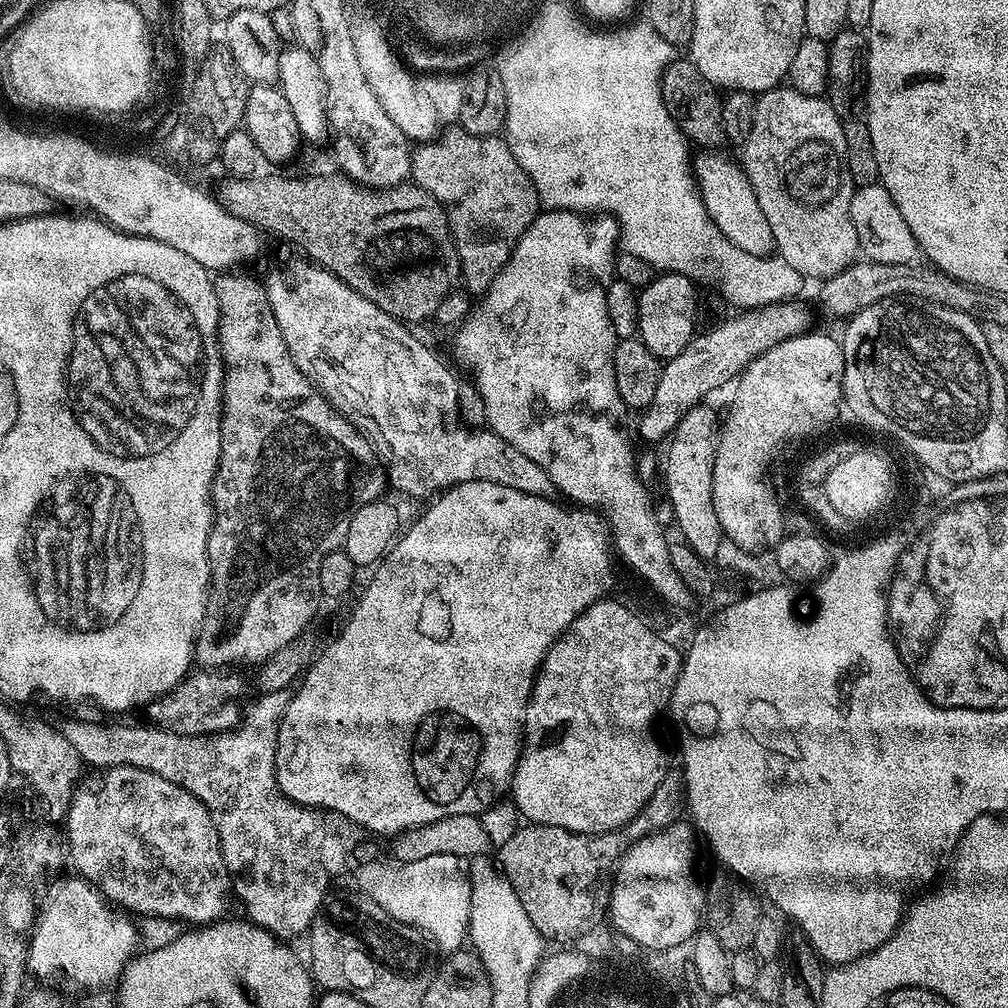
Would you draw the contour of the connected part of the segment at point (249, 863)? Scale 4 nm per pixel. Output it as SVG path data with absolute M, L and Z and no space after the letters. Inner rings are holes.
M289 690L263 693L256 698L260 700L249 706L248 713L243 713L236 727L216 735L180 736L159 726L142 728L138 724L100 724L79 718L59 721L58 724L62 738L74 746L85 765L93 764L91 767L96 770L118 766L150 770L150 774L158 774L197 796L206 810L210 810L210 818L214 818L235 899L237 896L244 903L247 919L281 938L303 937L321 911L320 906L325 903L320 894L324 889L324 872L321 872L319 860L319 855L324 853L320 848L320 821L312 812L305 812L303 804L295 804L286 798L276 781L278 726L282 714L286 714L286 706L290 706L292 695Z

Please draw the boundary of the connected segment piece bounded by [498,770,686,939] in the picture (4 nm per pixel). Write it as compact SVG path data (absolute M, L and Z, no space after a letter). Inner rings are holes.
M669 771L662 778L658 790L649 798L639 816L629 824L615 828L612 832L600 832L596 836L587 836L581 832L571 832L562 826L546 826L545 824L525 823L516 829L516 833L506 842L499 845L499 871L504 879L510 882L514 894L522 902L540 930L548 936L564 939L574 936L569 926L562 926L562 918L557 913L559 904L577 906L576 893L584 893L585 899L592 901L595 911L606 910L606 869L615 869L621 858L642 838L660 832L681 819L686 812L686 791L684 777L679 771ZM560 924L562 927L560 927Z

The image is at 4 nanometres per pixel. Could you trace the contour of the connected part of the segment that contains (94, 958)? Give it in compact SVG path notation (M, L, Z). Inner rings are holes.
M57 879L51 885L39 907L35 925L43 935L48 936L28 945L28 972L36 976L56 976L61 972L62 975L85 984L85 989L88 990L108 986L112 979L113 983L123 973L126 965L133 959L138 948L137 931L133 925L131 927L126 924L124 917L115 916L111 912L113 909L109 901L87 880L64 879ZM64 909L70 911L64 915Z

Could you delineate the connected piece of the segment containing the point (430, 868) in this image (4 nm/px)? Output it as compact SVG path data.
M430 854L430 858L421 858L419 862L404 862L401 867L360 867L359 884L360 888L368 892L364 900L369 905L386 910L390 918L417 933L425 932L445 954L456 954L469 939L472 889L469 873L466 868L464 872L460 864L463 864L461 857L454 854Z

